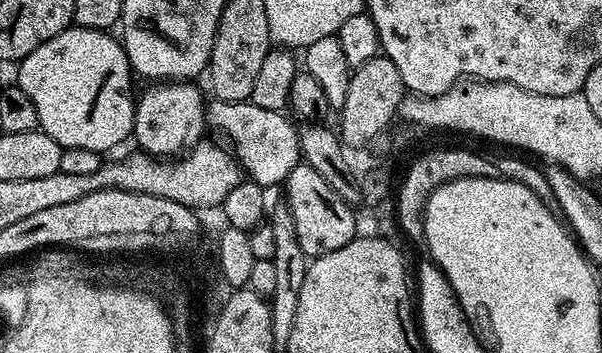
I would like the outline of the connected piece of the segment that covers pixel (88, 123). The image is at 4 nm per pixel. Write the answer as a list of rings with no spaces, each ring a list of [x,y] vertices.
[[[72,26],[49,38],[49,42],[37,46],[33,54],[18,61],[17,86],[25,90],[29,98],[33,98],[33,104],[37,106],[39,128],[65,150],[80,148],[83,152],[107,152],[134,133],[136,97],[131,96],[133,69],[122,43],[111,35],[110,31]]]

